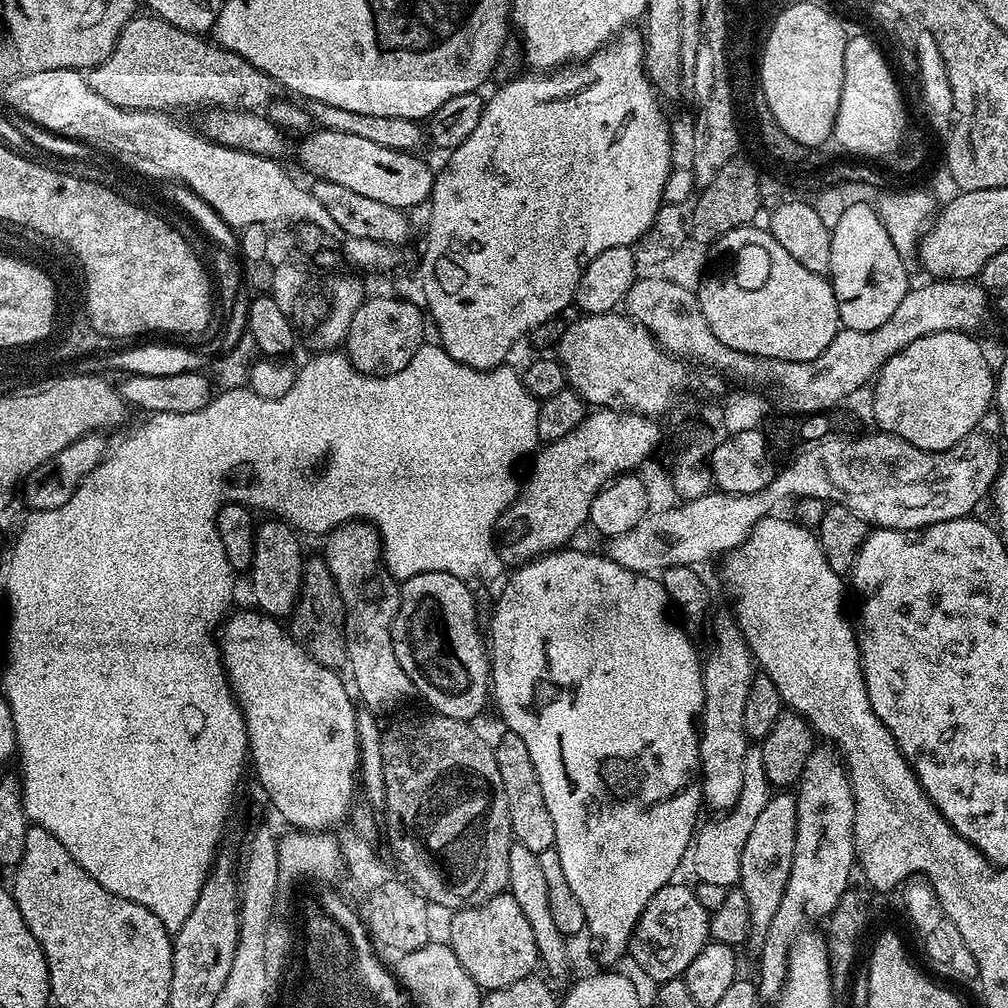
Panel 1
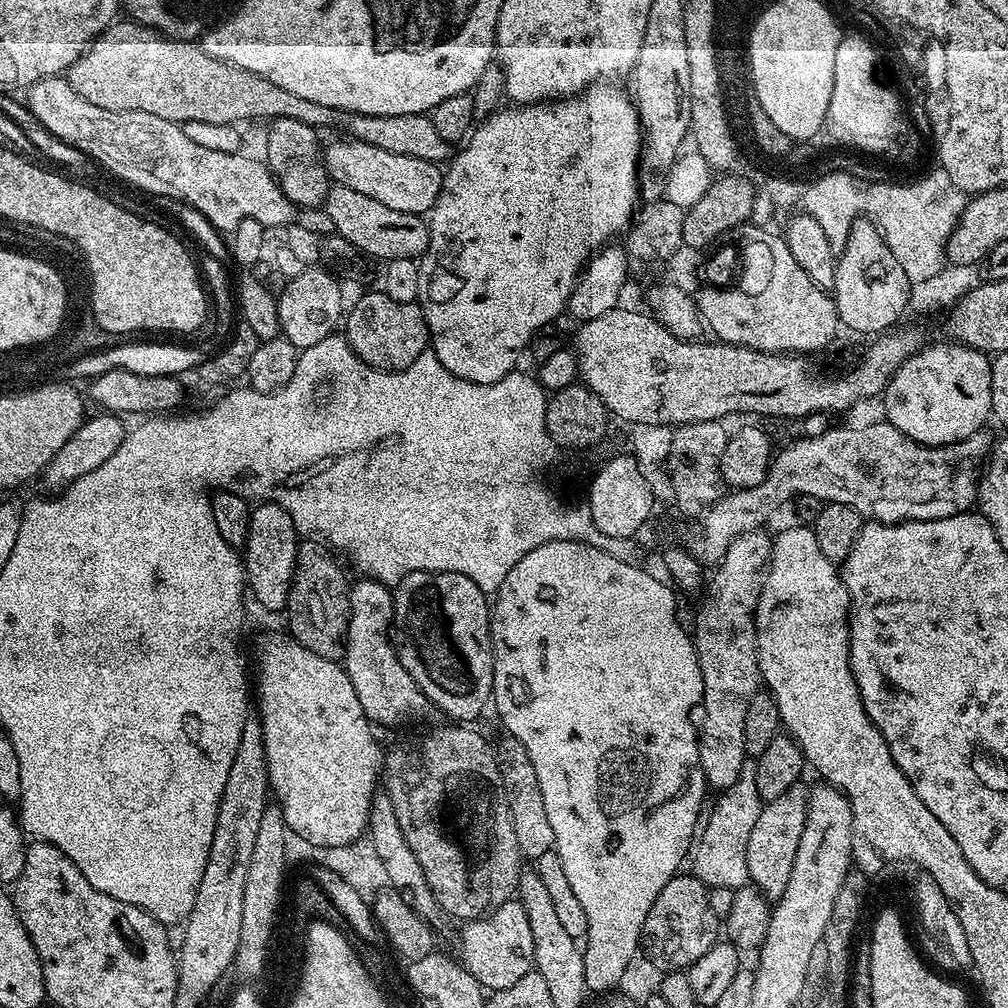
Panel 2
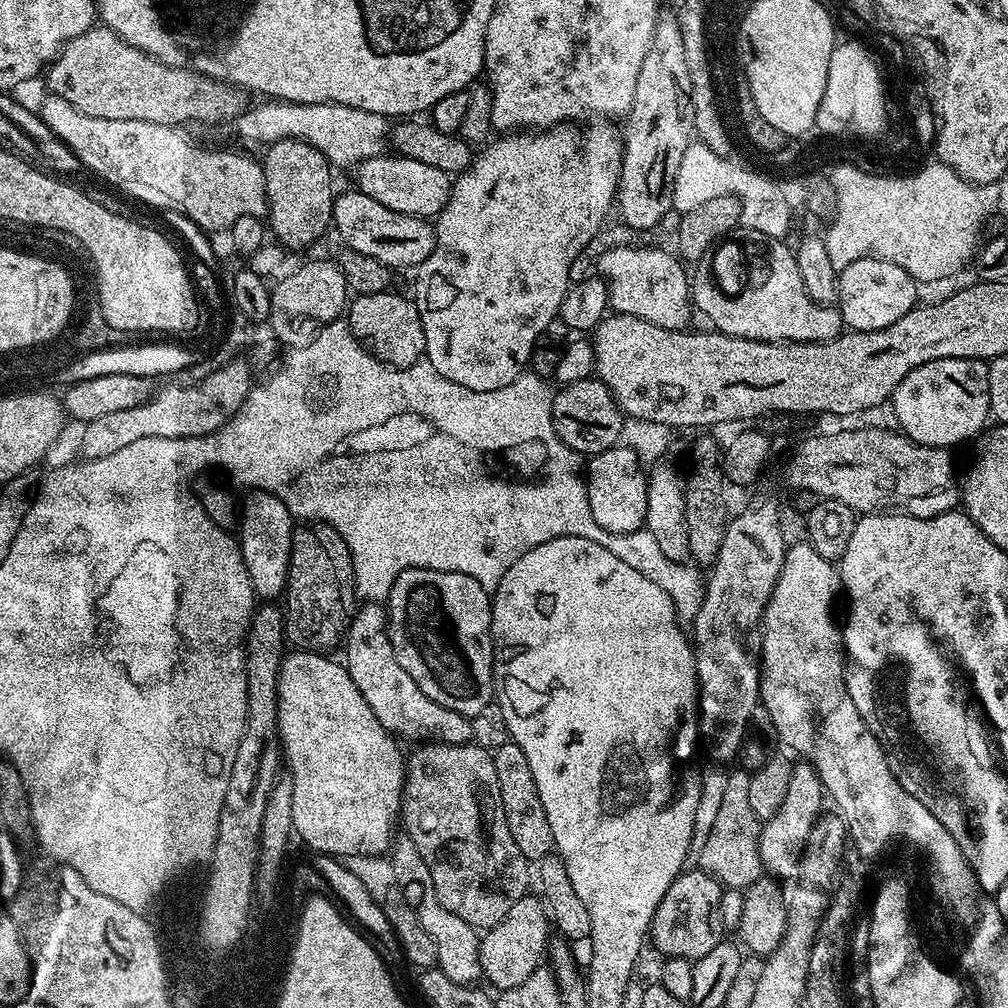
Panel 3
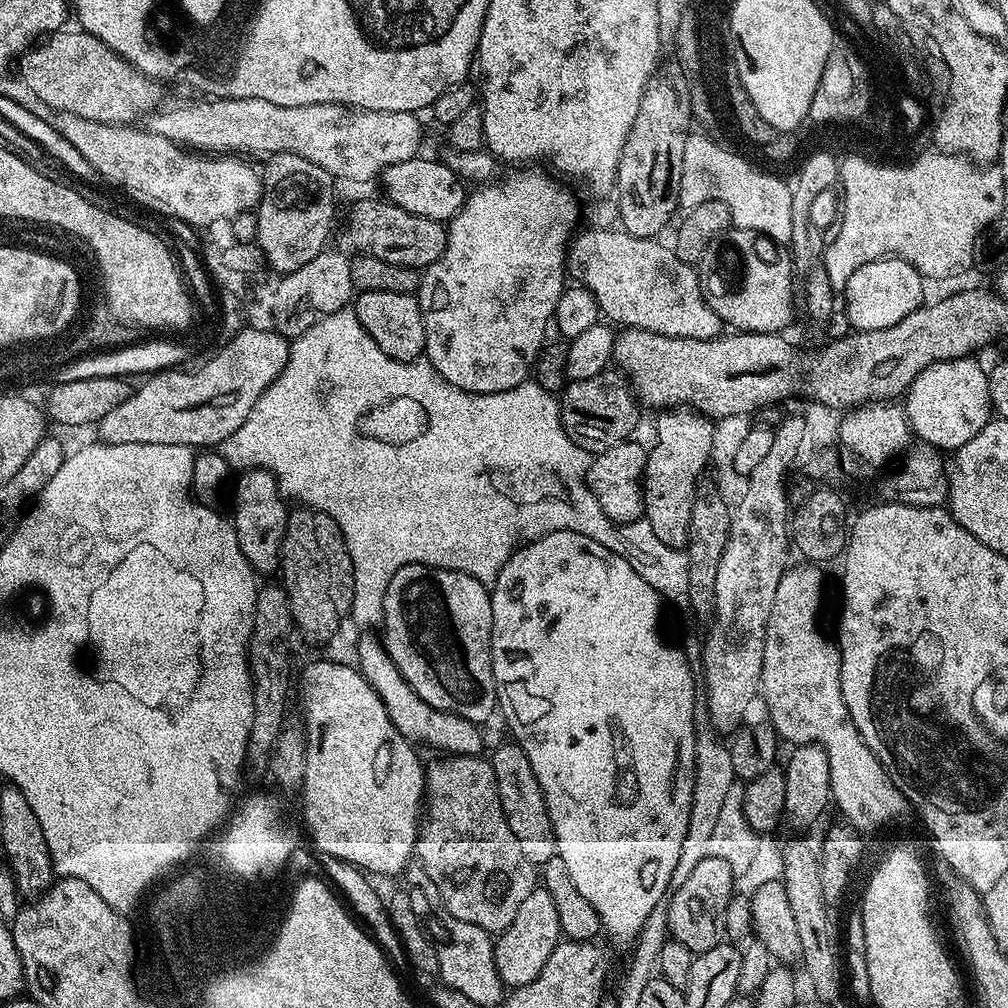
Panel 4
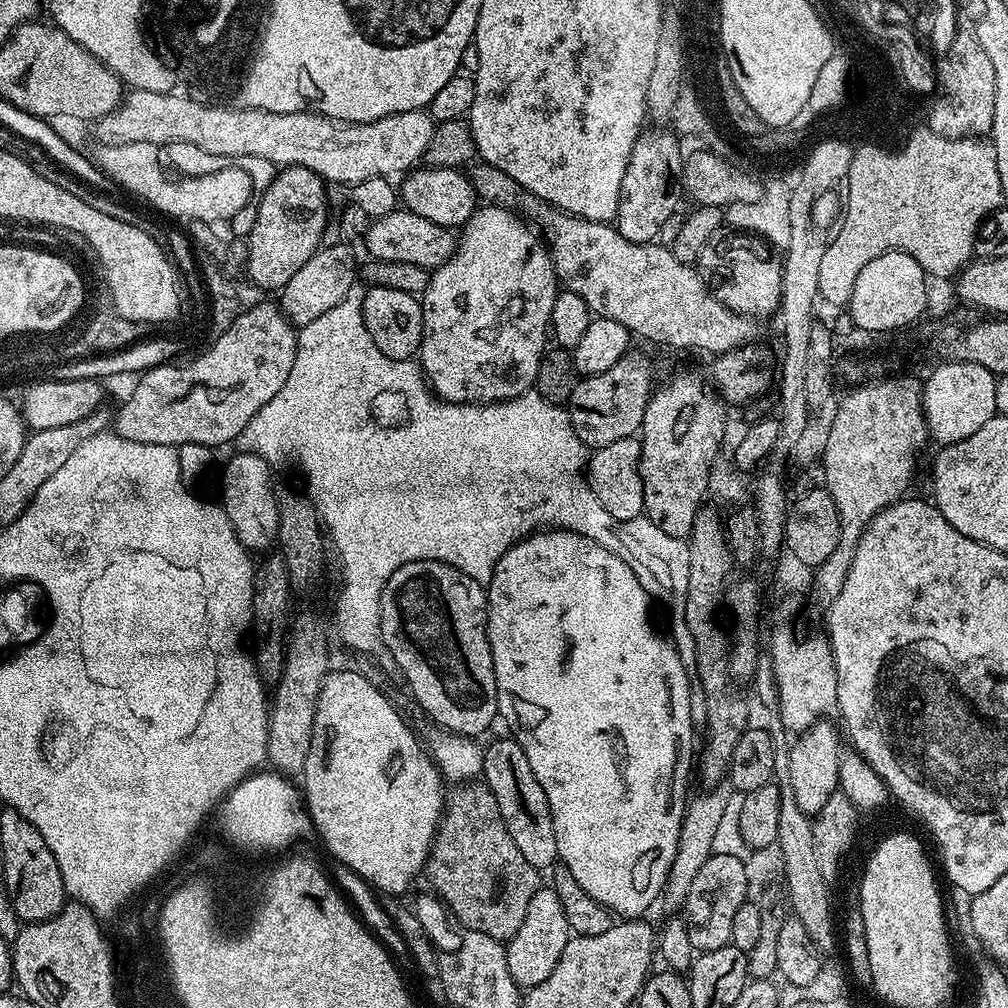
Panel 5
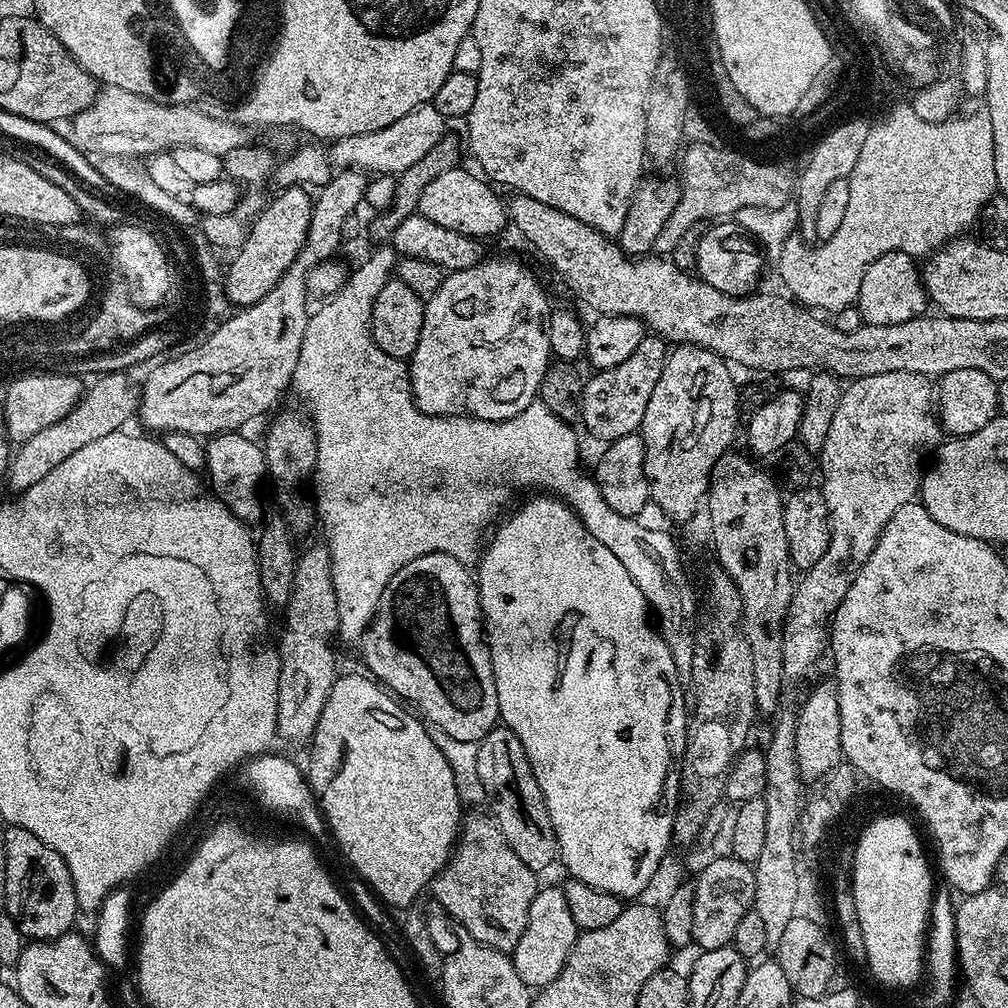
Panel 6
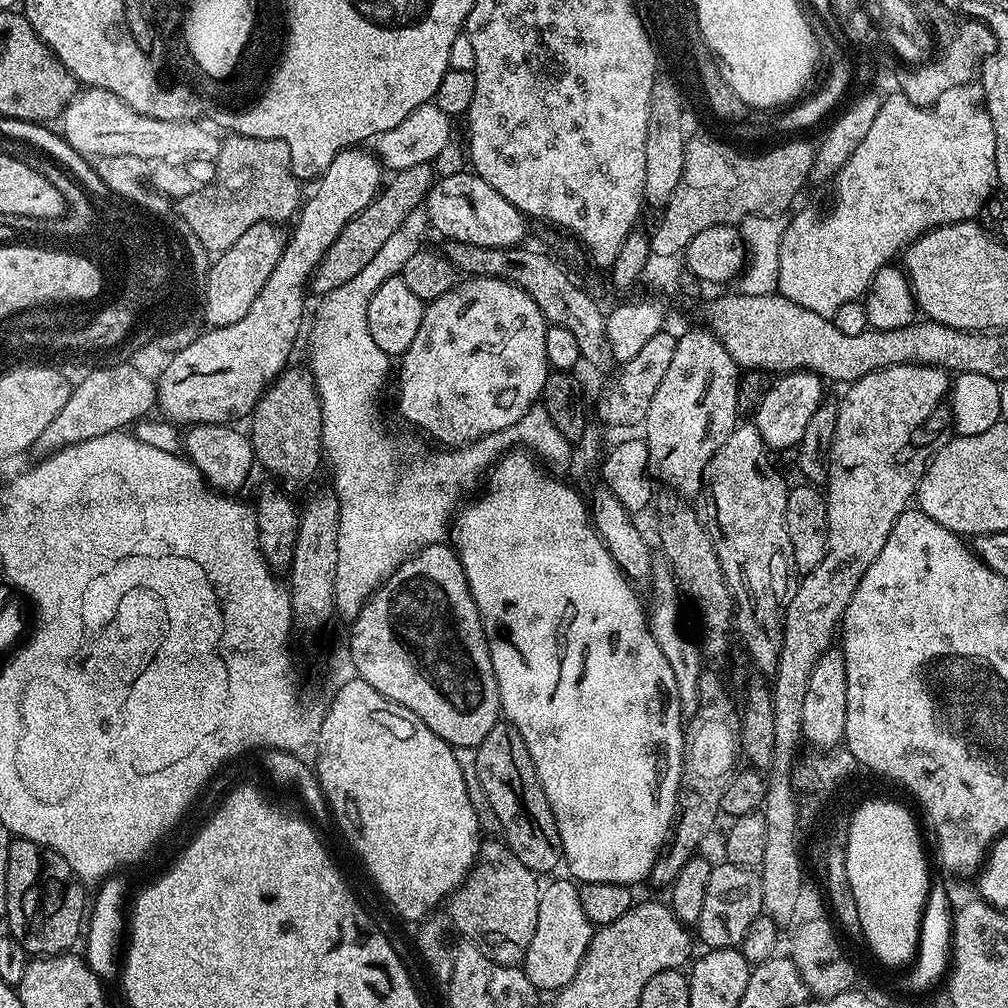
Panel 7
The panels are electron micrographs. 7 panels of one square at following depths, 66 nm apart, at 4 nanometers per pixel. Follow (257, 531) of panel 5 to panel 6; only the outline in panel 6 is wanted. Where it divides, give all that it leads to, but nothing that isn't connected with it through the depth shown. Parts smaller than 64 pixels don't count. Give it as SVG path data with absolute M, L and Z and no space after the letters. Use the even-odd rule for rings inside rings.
M237 430L211 437L204 444L204 462L206 473L212 479L211 491L216 499L221 500L241 523L256 526L265 515L264 508L260 505L260 479L265 479L266 476L264 449L244 434Z

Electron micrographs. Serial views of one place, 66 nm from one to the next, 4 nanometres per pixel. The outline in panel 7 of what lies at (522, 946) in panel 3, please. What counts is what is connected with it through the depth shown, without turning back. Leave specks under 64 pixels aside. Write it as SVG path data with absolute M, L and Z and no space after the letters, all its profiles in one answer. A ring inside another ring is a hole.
M571 879L545 883L538 902L538 926L524 955L522 965L526 978L541 993L555 994L578 974L578 966L592 941L594 926L582 910L579 887Z

